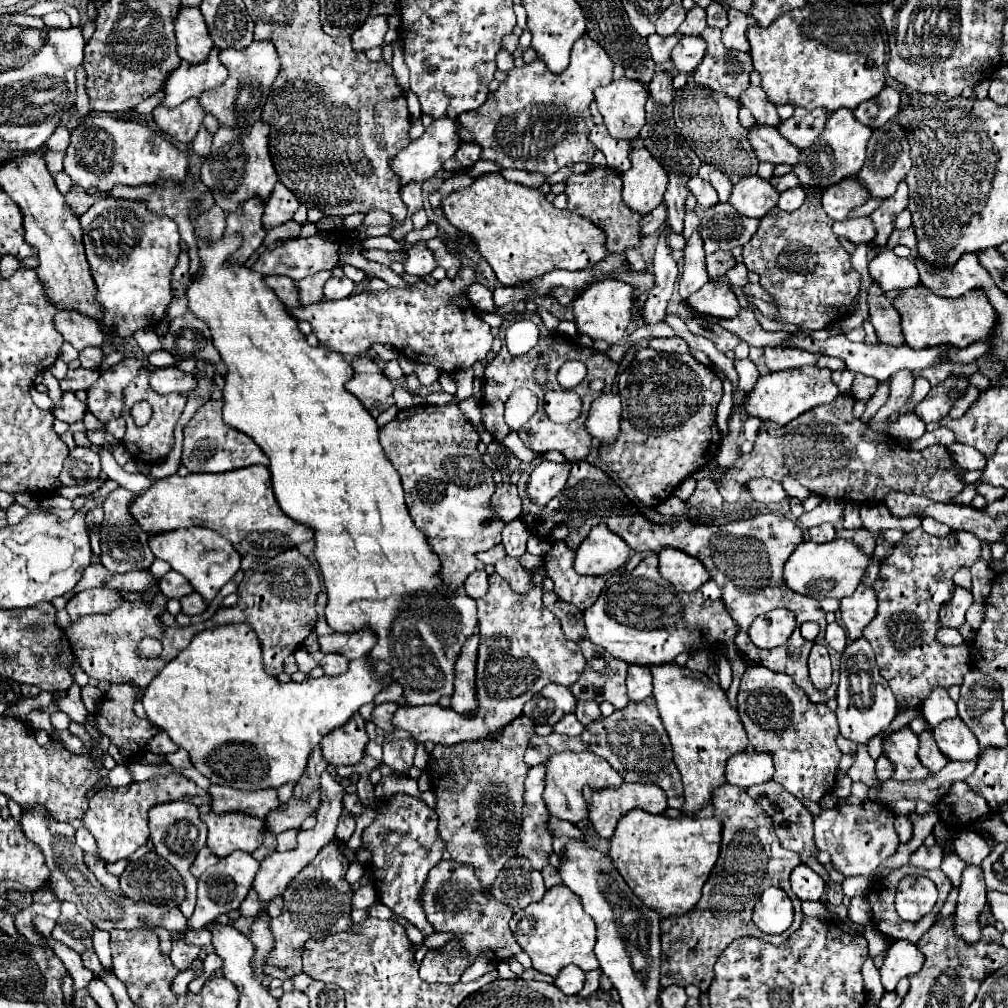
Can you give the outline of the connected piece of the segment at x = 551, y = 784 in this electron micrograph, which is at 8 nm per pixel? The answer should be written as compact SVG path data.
M589 751L555 753L547 759L545 767L547 767L547 777L545 777L547 785L545 785L545 793L543 793L545 807L557 819L569 821L573 825L587 819L587 805L585 805L583 795L581 795L585 785L591 789L605 789L605 787L619 787L623 783L621 775L605 759L599 759L599 755L591 755Z

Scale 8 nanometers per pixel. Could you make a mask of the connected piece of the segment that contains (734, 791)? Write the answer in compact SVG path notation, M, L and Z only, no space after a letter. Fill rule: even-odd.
M729 783L715 791L713 807L715 817L723 827L721 853L707 883L703 885L703 897L699 899L699 903L681 917L661 919L661 987L675 983L681 987L697 985L701 991L707 991L713 979L715 959L729 943L739 937L757 937L769 943L783 943L801 927L803 921L801 901L793 895L789 885L789 875L797 865L801 865L801 857L795 851L787 851L779 845L771 817L767 817L763 807L755 803L755 799L747 795L747 791ZM771 885L783 889L795 907L795 919L791 927L781 935L765 935L751 921L753 905Z

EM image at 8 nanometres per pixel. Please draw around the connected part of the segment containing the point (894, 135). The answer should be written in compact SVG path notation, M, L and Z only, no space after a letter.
M891 119L887 125L883 125L881 129L875 129L869 143L867 143L867 159L859 171L859 175L855 177L873 199L887 199L895 193L899 181L903 181L903 177L907 175L911 167L911 157L909 157L909 143L907 143L907 135L905 131L895 123L895 119Z

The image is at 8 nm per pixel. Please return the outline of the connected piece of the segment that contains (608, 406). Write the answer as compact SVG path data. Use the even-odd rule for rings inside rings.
M601 393L589 409L585 421L587 433L599 443L613 443L619 435L621 421L621 399L617 393Z

